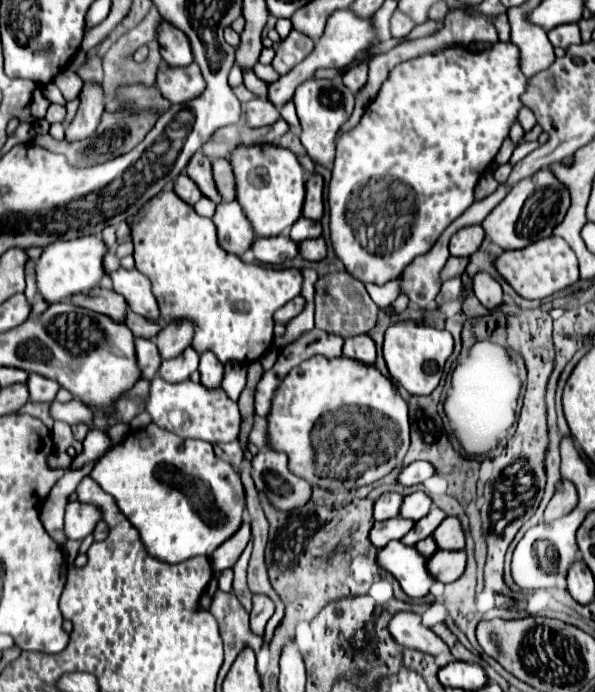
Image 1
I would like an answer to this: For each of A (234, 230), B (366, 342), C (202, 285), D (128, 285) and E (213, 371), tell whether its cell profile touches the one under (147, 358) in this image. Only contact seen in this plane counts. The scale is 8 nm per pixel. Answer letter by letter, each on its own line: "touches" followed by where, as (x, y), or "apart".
A: apart
B: apart
C: apart
D: apart
E: apart

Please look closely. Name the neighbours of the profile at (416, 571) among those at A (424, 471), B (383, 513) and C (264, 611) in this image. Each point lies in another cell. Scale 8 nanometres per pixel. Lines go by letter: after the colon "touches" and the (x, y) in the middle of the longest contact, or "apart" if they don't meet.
A: apart
B: apart
C: apart

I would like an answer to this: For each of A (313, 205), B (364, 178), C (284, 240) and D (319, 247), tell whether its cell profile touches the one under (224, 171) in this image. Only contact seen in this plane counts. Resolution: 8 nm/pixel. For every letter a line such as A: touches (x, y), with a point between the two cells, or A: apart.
A: apart
B: apart
C: apart
D: apart

